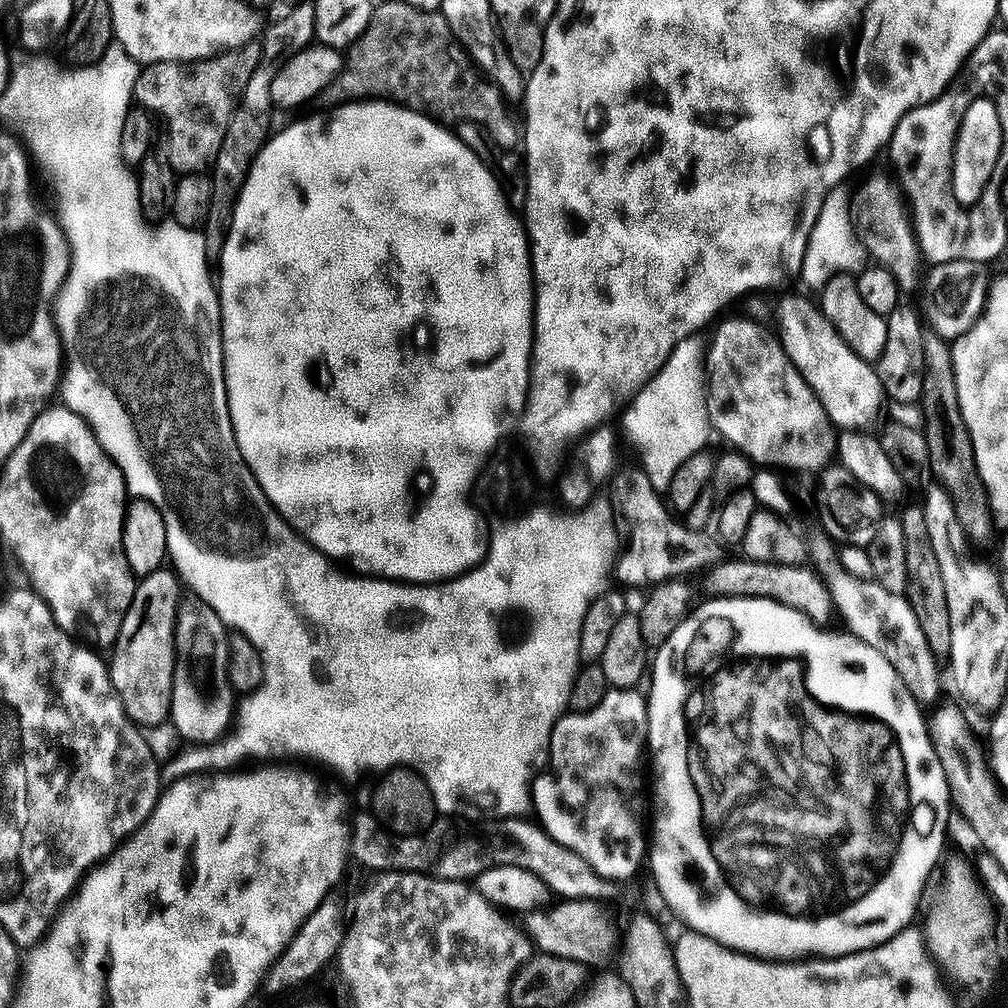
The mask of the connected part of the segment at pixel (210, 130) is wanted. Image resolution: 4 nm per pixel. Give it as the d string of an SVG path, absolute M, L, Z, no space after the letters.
M253 42L243 44L241 48L229 48L227 52L218 52L215 56L208 56L204 60L171 60L170 62L158 62L157 64L143 65L136 73L136 81L132 87L132 94L135 103L139 107L147 110L149 113L157 114L161 112L164 120L168 123L168 160L166 156L166 164L173 173L187 174L189 172L203 173L205 170L211 169L212 164L216 161L218 150L222 146L222 138L226 138L226 130L230 126L230 118L234 114L234 110L240 104L242 92L246 90L246 84L250 82L250 74L254 74L254 70L258 66L262 55L262 48L259 43Z

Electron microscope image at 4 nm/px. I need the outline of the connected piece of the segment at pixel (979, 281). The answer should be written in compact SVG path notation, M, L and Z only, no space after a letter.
M951 260L933 264L927 269L928 277L926 272L918 288L918 312L933 337L951 342L970 330L980 316L987 295L988 277L984 274L984 268L983 263L975 260Z

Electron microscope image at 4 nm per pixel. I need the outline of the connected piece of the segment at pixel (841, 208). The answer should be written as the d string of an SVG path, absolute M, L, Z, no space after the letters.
M841 186L828 191L820 207L818 218L814 222L814 230L810 230L800 276L813 290L823 288L824 284L835 276L855 274L866 264L866 249L856 234L850 207L850 192L846 189L847 187Z

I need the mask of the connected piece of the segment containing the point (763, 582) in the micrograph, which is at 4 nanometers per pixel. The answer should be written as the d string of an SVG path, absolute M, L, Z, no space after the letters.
M725 558L709 567L703 573L704 588L712 598L725 596L761 596L767 600L777 600L791 608L797 608L803 616L809 616L814 623L821 626L831 625L834 609L832 596L827 585L811 567L794 564L766 564L757 560Z

